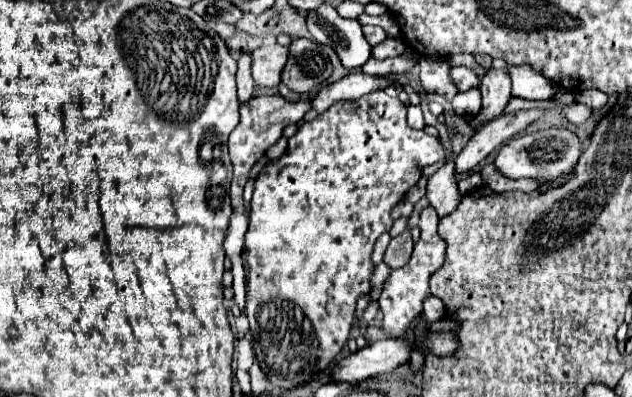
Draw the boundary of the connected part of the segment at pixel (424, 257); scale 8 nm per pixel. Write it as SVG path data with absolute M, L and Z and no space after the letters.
M428 207L422 211L420 215L420 239L414 245L414 253L412 259L402 267L402 269L394 269L390 273L390 277L384 283L384 291L378 299L380 309L384 313L384 321L382 321L382 329L388 337L402 337L406 333L406 329L422 315L422 303L430 293L430 277L434 275L434 271L438 271L438 267L444 265L446 259L446 243L442 241L442 237L438 235L438 213L434 211L434 207Z

